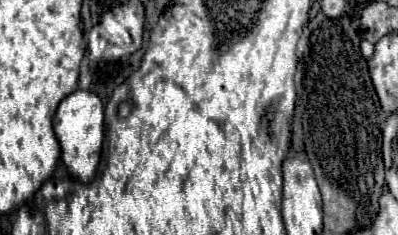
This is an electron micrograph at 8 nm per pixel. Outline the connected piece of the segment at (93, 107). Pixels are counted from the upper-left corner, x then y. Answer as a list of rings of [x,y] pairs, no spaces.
[[[76,89],[64,97],[54,115],[54,131],[62,147],[62,161],[68,167],[70,175],[88,183],[98,169],[100,149],[104,139],[104,105],[102,99],[88,89]]]

